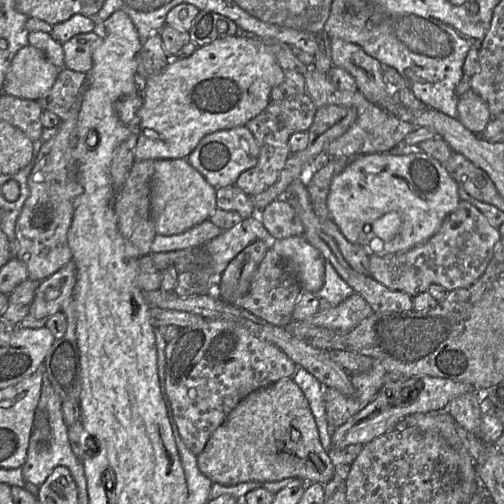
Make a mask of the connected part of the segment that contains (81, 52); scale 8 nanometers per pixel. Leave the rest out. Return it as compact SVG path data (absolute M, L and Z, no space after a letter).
M102 27L73 36L63 45L65 67L88 73L92 68L92 53L102 38Z

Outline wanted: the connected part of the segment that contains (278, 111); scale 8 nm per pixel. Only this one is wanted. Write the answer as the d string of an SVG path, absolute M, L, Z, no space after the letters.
M304 93L283 100L271 100L259 115L248 121L245 126L255 137L260 154L257 164L242 172L235 185L248 196L255 196L274 184L291 154L288 144L290 136L296 132L308 131L316 111L311 97Z

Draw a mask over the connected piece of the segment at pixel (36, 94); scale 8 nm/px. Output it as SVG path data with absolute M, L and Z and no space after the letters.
M27 45L12 59L2 94L37 101L52 88L60 72L42 51Z

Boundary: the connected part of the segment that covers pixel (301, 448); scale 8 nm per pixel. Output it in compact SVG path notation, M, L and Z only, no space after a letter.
M292 378L280 379L273 384L255 390L244 397L231 410L225 421L211 434L203 451L197 456L197 465L200 471L213 483L225 486L237 485L249 481L273 482L287 478L297 478L305 482L318 482L321 484L326 484L333 478L335 474L335 465L330 460L328 453L325 451L322 443L320 442L319 432L311 409L309 407L309 403L299 386L292 380Z

